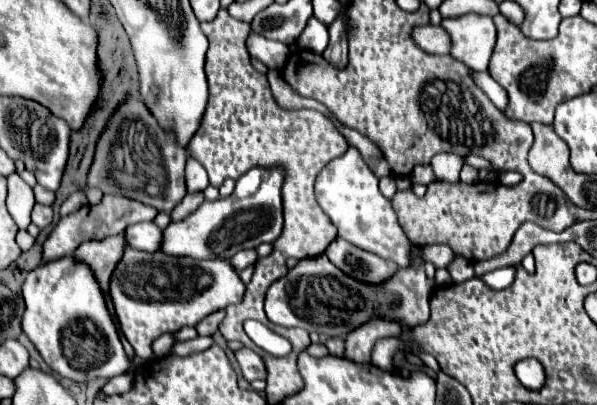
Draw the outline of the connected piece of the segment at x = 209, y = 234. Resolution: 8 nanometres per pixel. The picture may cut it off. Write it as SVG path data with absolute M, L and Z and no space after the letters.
M253 168L237 180L229 198L203 202L187 220L171 222L163 230L161 252L171 256L189 256L193 260L229 260L245 248L255 248L263 242L273 242L283 228L281 208L281 168Z

